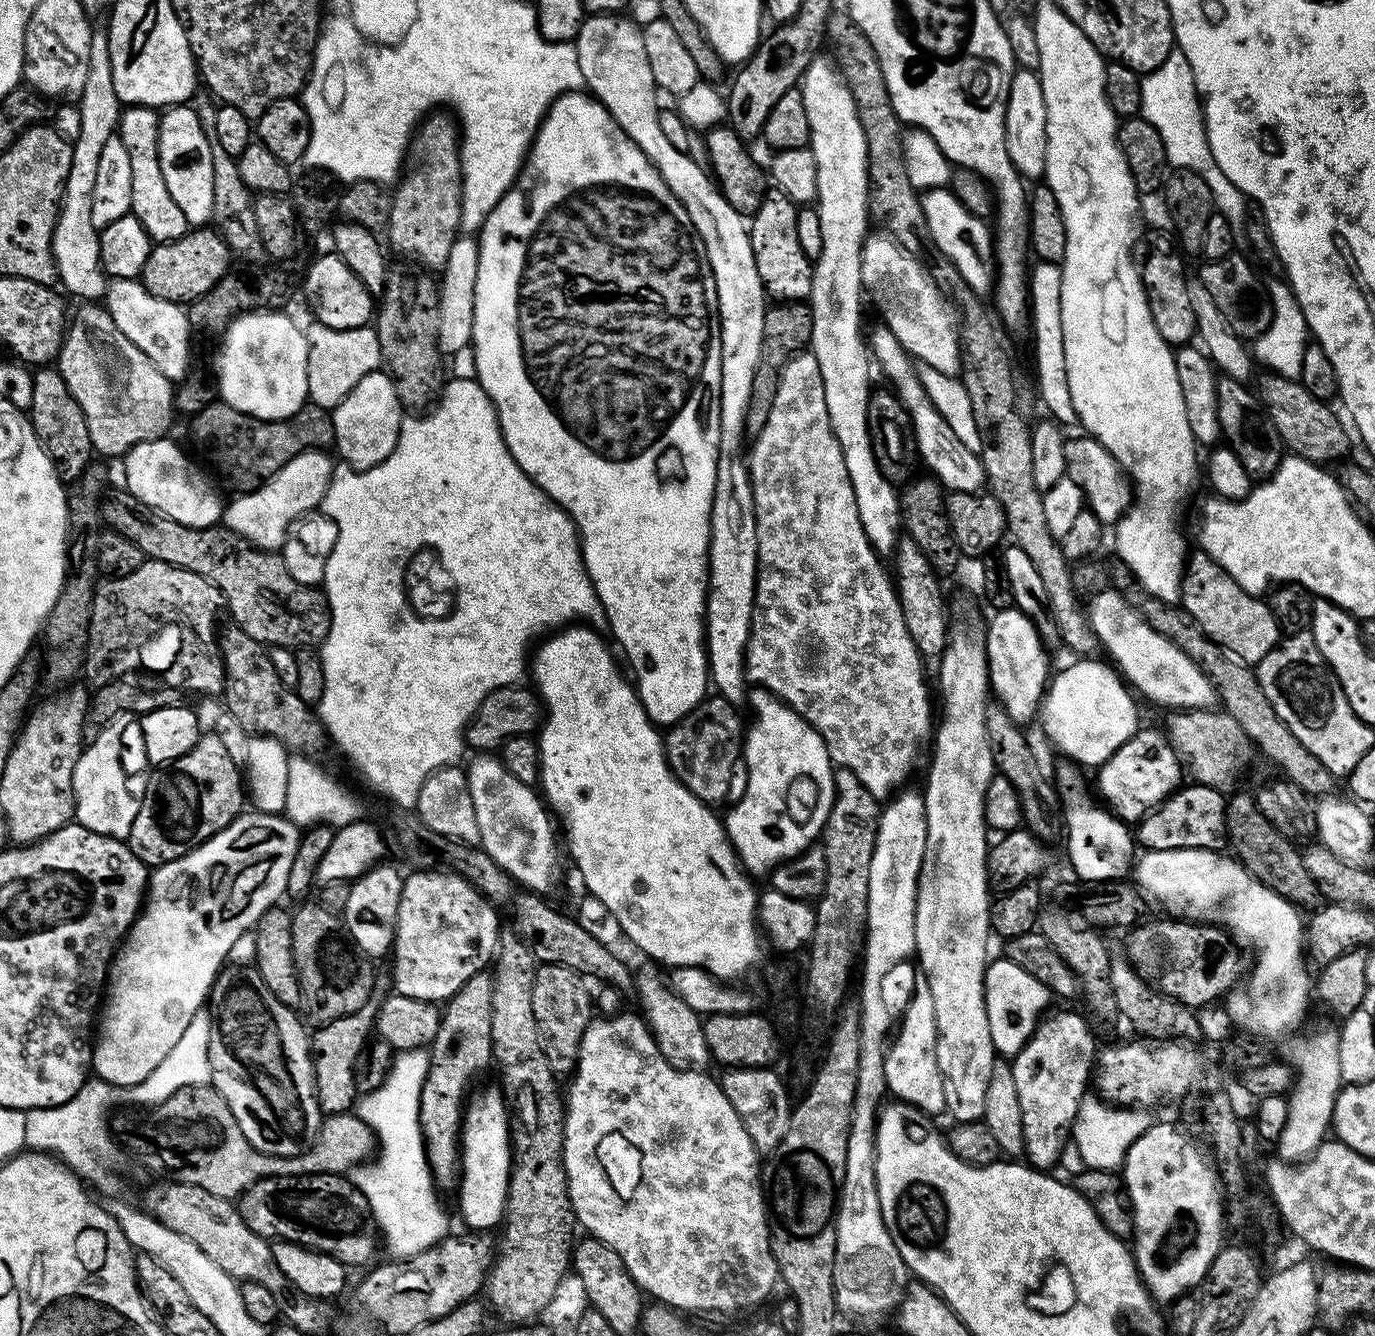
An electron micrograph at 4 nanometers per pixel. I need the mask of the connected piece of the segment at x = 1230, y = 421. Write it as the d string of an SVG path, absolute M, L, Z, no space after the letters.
M1219 375L1216 388L1218 420L1227 445L1234 451L1252 480L1271 479L1283 459L1284 446L1264 404L1241 381L1229 376Z

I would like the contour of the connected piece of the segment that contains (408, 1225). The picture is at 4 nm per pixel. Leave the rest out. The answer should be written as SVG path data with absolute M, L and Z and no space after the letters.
M412 1049L409 1052L399 1053L392 1061L392 1068L383 1083L374 1091L365 1093L361 1102L356 1108L357 1116L372 1128L375 1135L375 1143L380 1152L380 1161L377 1164L371 1162L361 1163L353 1167L350 1172L350 1179L356 1188L366 1198L370 1206L373 1218L376 1219L376 1226L379 1235L382 1237L382 1244L388 1247L389 1257L396 1260L406 1260L417 1256L428 1248L433 1248L449 1235L448 1216L436 1197L438 1191L437 1181L432 1175L432 1168L428 1163L427 1150L425 1148L424 1134L420 1122L421 1090L427 1072L429 1072L430 1055L427 1049Z

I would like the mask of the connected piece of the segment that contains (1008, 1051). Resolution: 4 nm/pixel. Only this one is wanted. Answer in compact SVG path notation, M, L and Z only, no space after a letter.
M994 959L987 965L984 976L985 1004L987 1006L987 1018L990 1022L990 1032L992 1044L995 1046L997 1053L1002 1056L1013 1056L1021 1052L1022 1046L1032 1037L1036 1031L1036 1026L1041 1017L1041 1010L1044 1009L1049 1000L1052 999L1052 993L1039 980L1039 977L1010 960Z

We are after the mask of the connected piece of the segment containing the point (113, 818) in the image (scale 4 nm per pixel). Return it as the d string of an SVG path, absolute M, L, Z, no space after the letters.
M123 712L99 729L92 741L81 751L72 779L72 793L76 803L75 823L91 832L123 841L128 839L130 826L134 826L134 818L138 818L138 806L146 787L145 777L128 777L120 765L120 735L127 730L131 720L133 723L133 713Z

